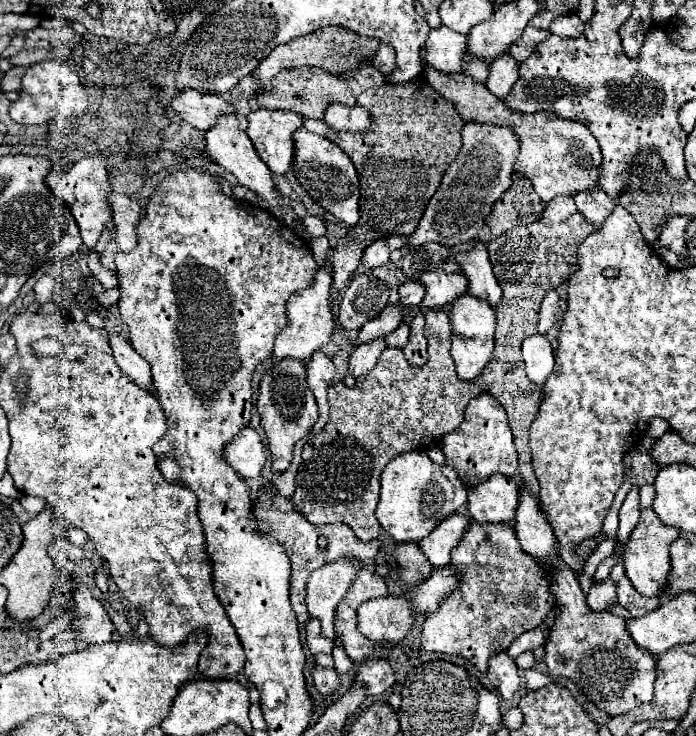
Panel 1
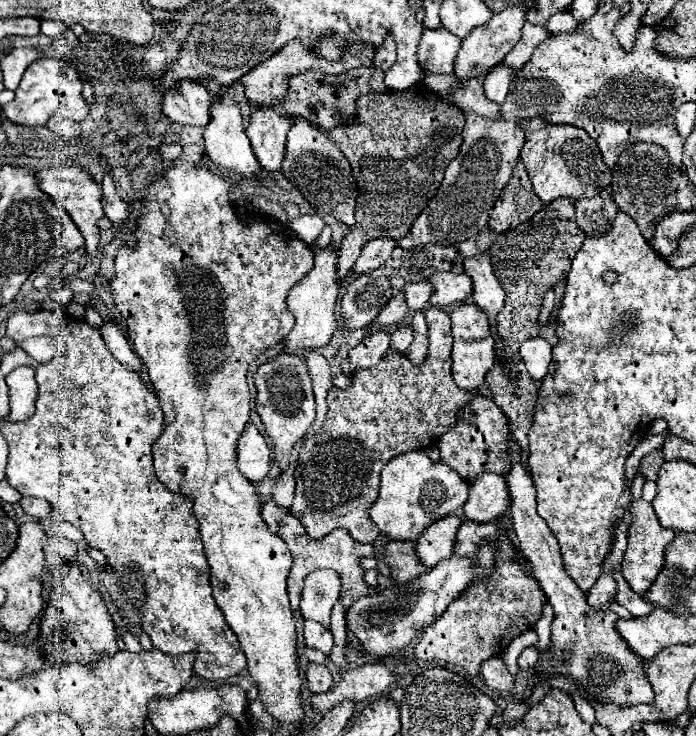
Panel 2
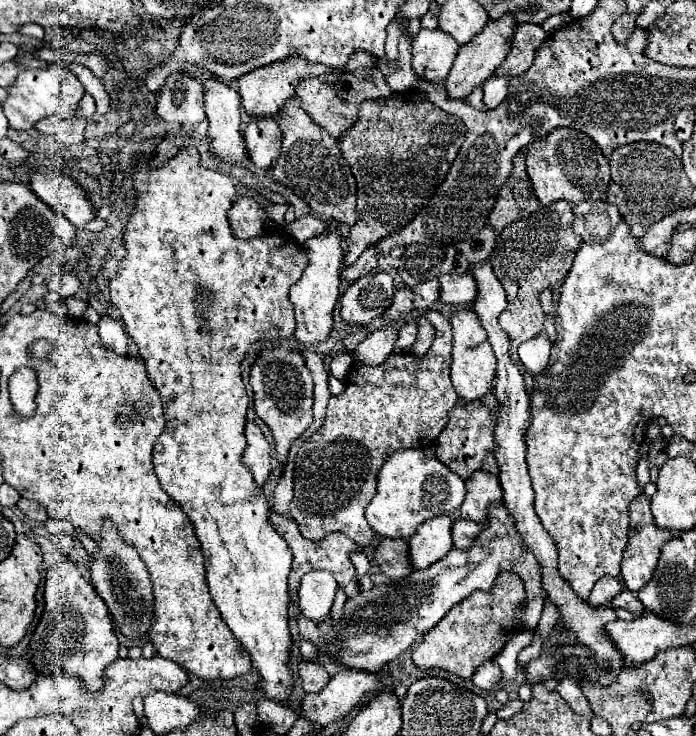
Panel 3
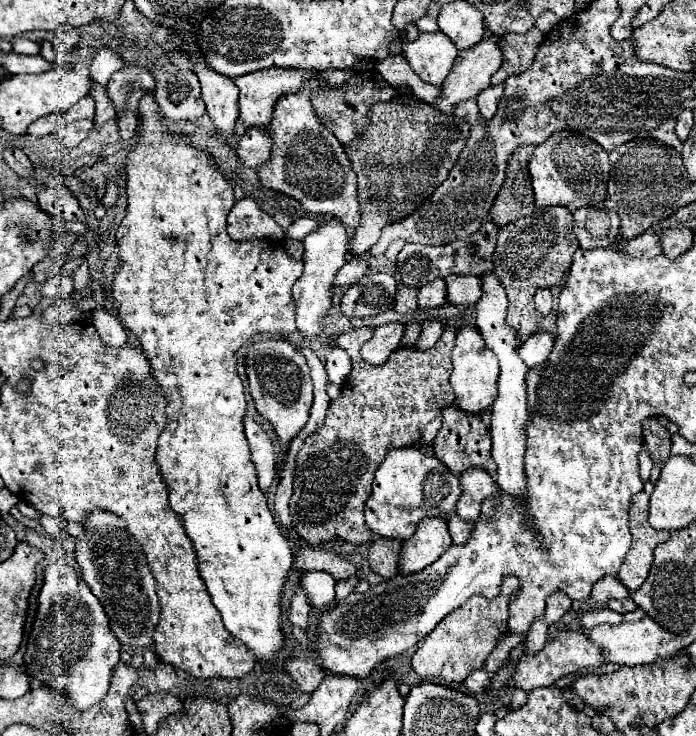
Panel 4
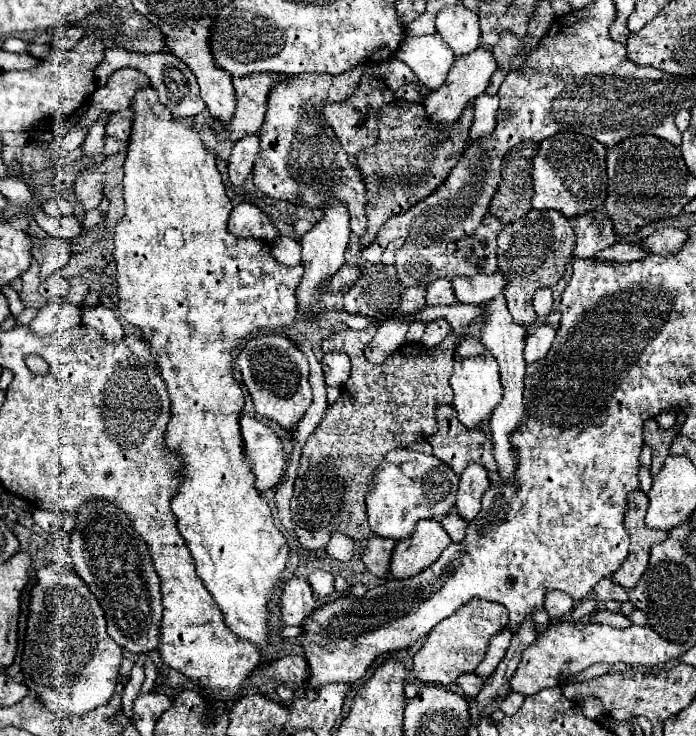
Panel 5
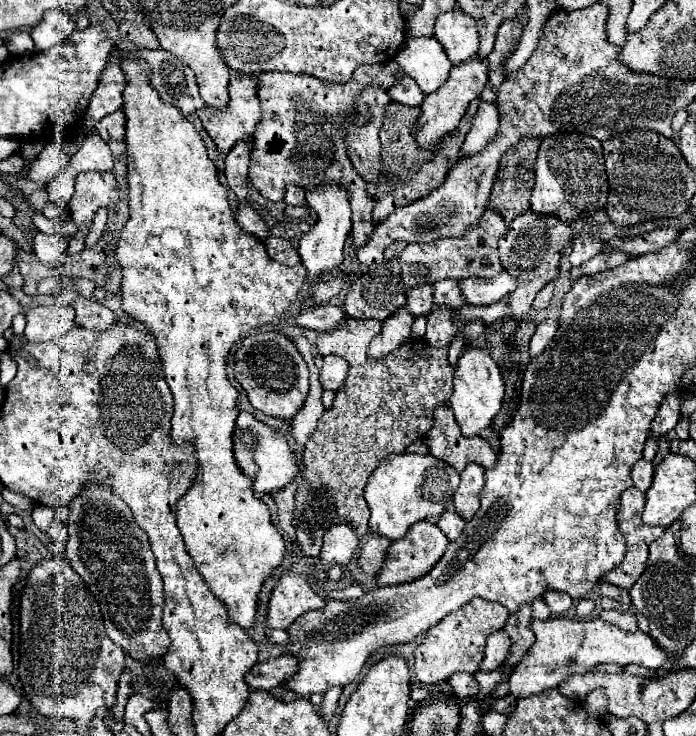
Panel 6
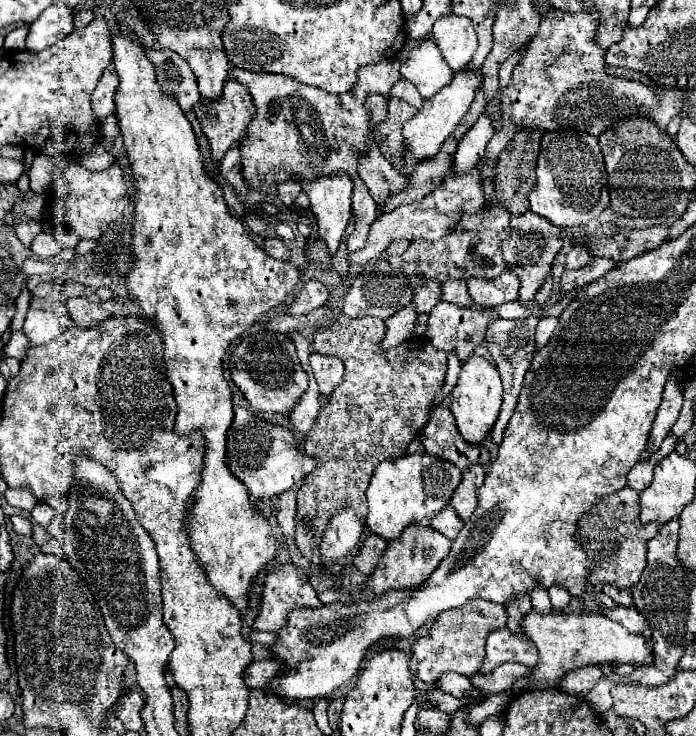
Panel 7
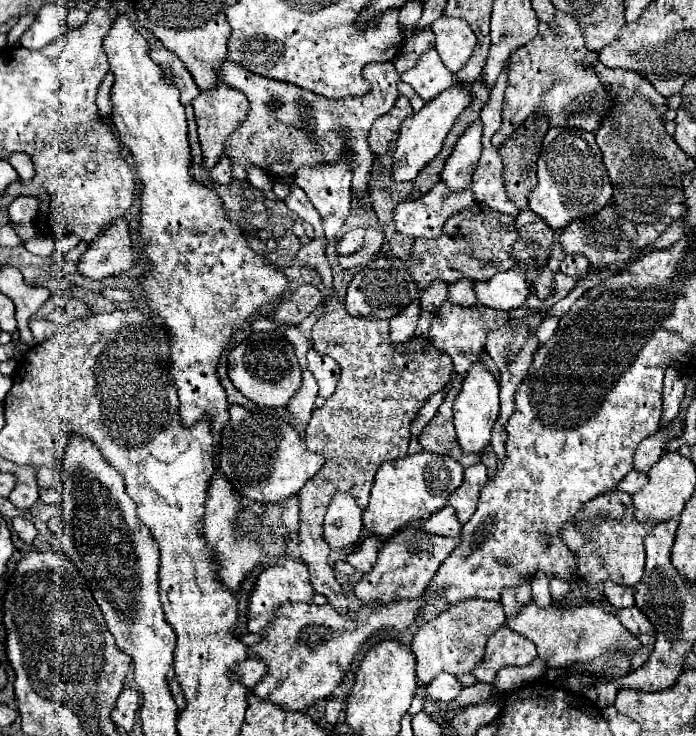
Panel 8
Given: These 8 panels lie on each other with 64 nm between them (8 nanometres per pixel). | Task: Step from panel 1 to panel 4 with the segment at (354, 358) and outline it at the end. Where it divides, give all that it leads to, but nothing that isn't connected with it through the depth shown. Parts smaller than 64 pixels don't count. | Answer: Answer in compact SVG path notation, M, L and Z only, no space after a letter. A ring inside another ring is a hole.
M390 322L380 328L374 328L374 336L362 346L362 358L374 366L380 366L388 360L388 356L400 346L404 334L404 324Z

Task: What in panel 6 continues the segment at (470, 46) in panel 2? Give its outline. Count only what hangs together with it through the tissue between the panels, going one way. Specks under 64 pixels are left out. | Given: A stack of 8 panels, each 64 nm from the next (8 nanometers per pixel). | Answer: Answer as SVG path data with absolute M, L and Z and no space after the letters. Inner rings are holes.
M472 58L464 64L458 64L450 70L450 76L446 80L444 86L440 86L440 90L428 94L422 102L422 116L420 120L416 120L416 128L414 128L414 138L420 144L420 148L434 148L448 132L452 132L460 118L466 114L466 108L472 100L476 100L482 92L482 88L488 82L488 64L486 60L478 60Z

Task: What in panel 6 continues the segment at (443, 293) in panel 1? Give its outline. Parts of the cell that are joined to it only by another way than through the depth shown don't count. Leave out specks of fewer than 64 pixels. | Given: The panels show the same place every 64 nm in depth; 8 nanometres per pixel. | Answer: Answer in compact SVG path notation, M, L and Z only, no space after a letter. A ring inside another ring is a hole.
M506 270L500 272L500 276L494 276L492 280L482 278L468 278L460 280L462 294L466 296L466 302L472 306L488 306L494 302L500 302L502 298L508 298L510 292L516 290L516 278L512 278Z

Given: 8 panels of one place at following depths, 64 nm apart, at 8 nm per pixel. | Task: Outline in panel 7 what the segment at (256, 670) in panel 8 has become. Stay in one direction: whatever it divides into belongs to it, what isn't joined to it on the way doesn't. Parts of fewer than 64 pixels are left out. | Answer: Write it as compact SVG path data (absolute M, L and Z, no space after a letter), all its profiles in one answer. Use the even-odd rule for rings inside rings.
M276 660L252 662L248 670L244 670L244 682L248 688L262 688L268 680L272 680L280 672L280 664Z

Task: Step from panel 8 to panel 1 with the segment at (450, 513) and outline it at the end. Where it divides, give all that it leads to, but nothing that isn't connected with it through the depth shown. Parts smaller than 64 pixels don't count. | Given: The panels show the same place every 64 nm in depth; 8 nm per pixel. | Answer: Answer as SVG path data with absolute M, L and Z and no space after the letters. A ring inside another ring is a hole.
M470 522L468 530L464 532L458 546L452 550L452 564L458 568L462 580L458 588L446 596L440 610L426 618L422 628L420 648L422 652L436 652L446 656L462 656L466 658L476 670L486 672L488 660L496 652L508 650L508 646L522 634L528 632L544 622L548 612L554 608L554 598L550 594L550 582L546 580L546 572L540 564L532 560L526 552L522 552L516 532L508 524L480 524Z

